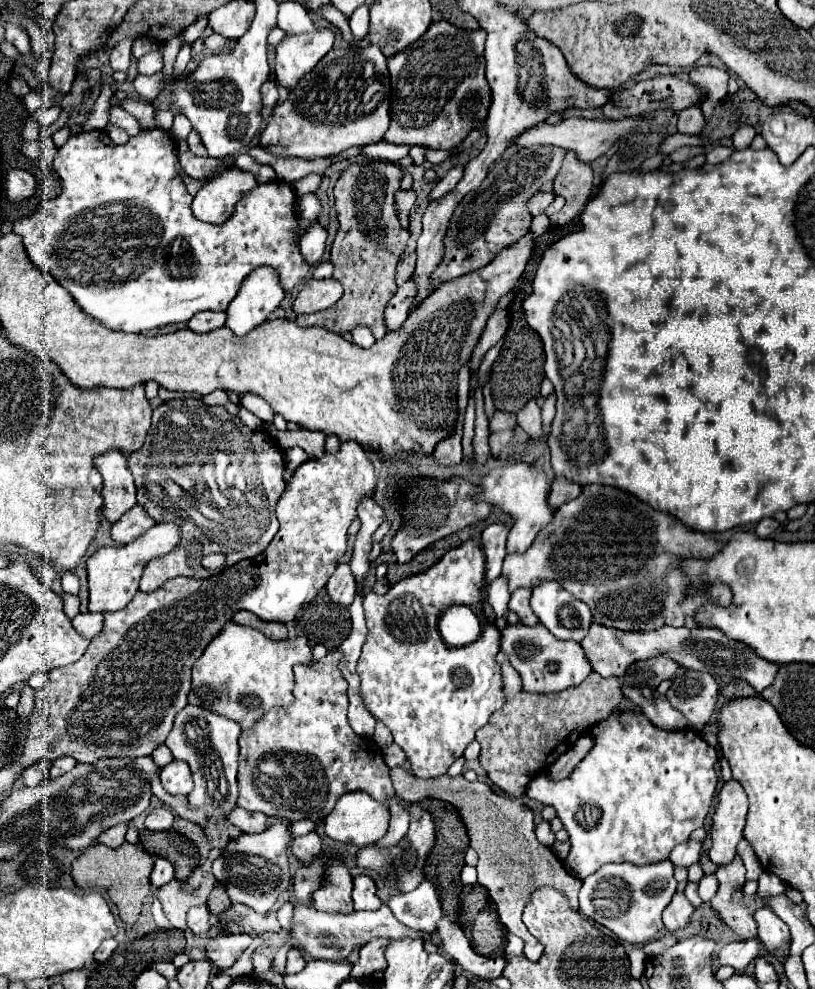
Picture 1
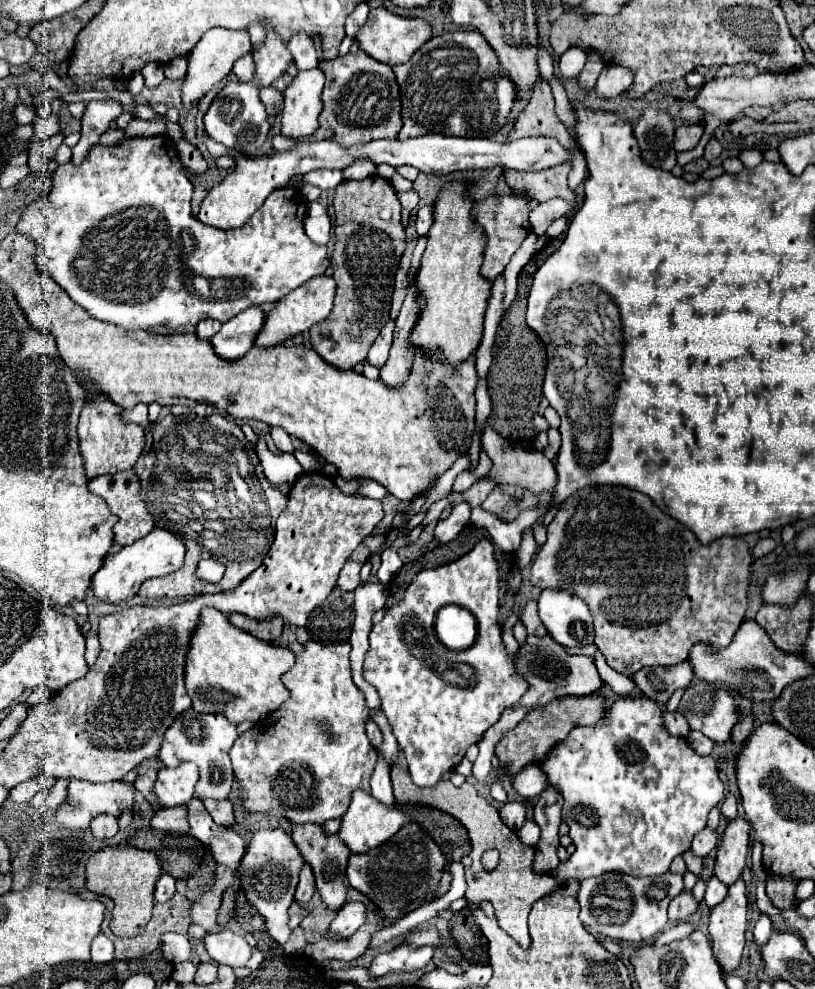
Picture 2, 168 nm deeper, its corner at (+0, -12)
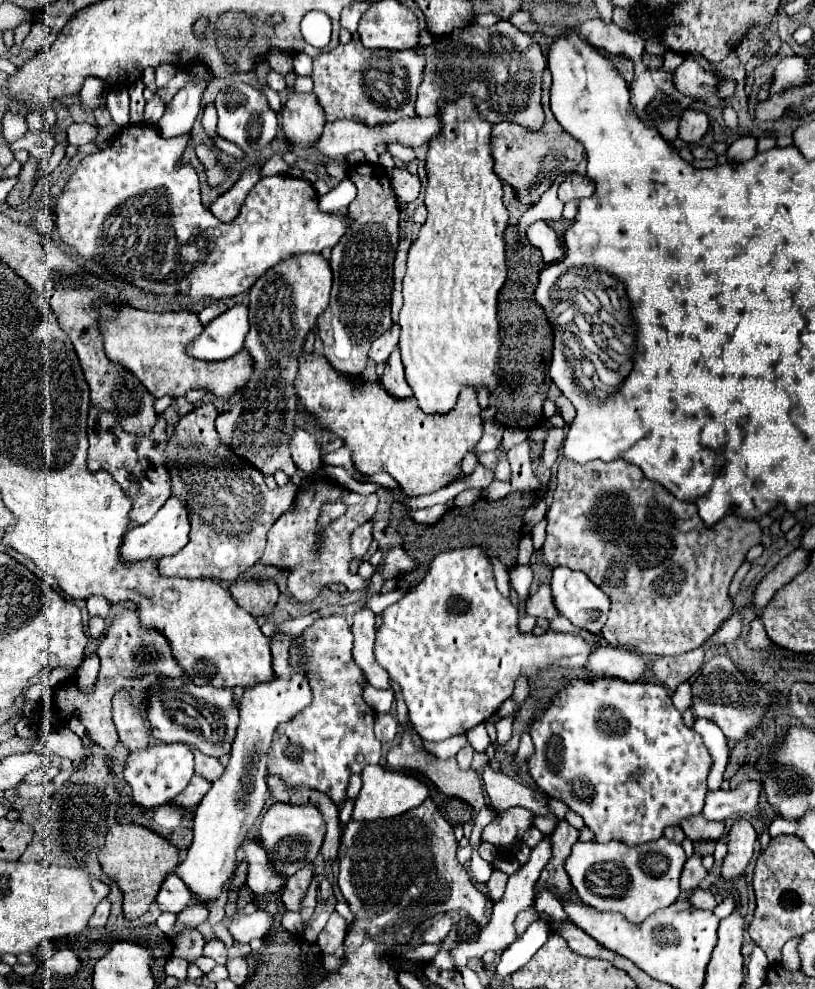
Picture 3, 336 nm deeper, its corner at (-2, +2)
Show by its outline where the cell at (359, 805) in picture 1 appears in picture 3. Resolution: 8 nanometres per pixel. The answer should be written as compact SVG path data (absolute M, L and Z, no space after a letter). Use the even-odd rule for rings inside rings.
M368 766L362 772L362 790L356 798L352 818L354 820L378 820L378 818L394 818L416 806L420 806L428 798L428 786L416 776L408 776L406 772L386 770L384 766Z

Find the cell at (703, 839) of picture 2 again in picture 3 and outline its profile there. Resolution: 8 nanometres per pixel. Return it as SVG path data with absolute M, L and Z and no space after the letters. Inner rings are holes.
M746 780L734 790L716 790L706 796L702 814L710 821L727 821L737 814L758 814L758 796L762 790L760 780Z

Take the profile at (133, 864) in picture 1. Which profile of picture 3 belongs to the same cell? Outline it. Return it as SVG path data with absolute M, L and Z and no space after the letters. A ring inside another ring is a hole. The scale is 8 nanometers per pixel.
M114 824L108 830L106 844L102 846L98 860L102 864L104 874L108 874L122 890L124 894L124 916L126 920L140 918L148 906L156 900L158 890L168 874L174 872L174 868L180 862L180 852L174 844L170 844L160 834L136 826L136 824Z

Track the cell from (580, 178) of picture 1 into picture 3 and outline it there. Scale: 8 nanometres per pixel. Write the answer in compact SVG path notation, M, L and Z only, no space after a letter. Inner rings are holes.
M548 70L544 72L544 82L542 82L542 106L546 110L546 124L540 132L526 132L520 124L514 122L500 122L494 124L494 134L492 134L492 154L494 154L494 172L508 182L516 198L524 206L534 206L536 200L552 186L552 178L542 178L542 164L580 164L584 158L584 146L570 136L554 118L550 112L548 104L548 92L550 92L550 74Z

